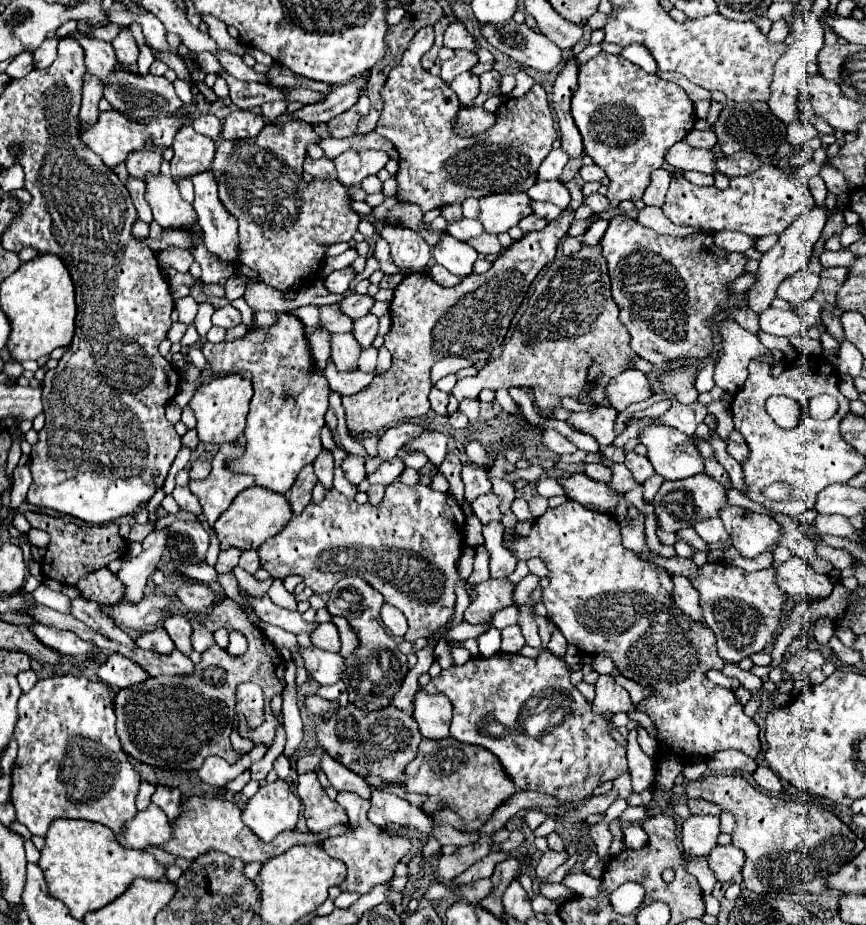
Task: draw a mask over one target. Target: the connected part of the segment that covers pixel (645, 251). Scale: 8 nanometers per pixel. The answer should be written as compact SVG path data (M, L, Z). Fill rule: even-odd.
M613 216L603 240L603 256L609 266L611 294L619 306L619 320L631 334L631 350L657 368L667 362L685 358L687 362L713 356L713 318L727 308L727 284L745 274L743 266L747 258L739 252L725 252L715 246L711 234L691 234L687 238L675 238L657 234L637 220L625 216Z

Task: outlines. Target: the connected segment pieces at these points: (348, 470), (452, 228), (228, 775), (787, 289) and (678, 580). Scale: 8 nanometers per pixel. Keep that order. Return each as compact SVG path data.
M347 454L343 464L343 474L351 484L359 484L365 478L365 458L357 456L357 454Z
M461 218L461 220L455 220L455 222L449 222L447 224L447 232L457 238L457 240L469 240L477 234L483 234L483 228L481 228L481 222L479 220L469 220L469 218Z
M255 746L249 754L239 759L233 766L227 764L225 760L221 760L219 756L209 756L205 758L203 766L199 768L199 778L211 786L225 786L229 780L233 780L235 776L249 770L252 764L259 762L267 752L267 746Z
M801 268L779 284L777 296L783 300L789 300L797 310L803 304L803 300L811 300L813 292L817 290L817 284L819 284L819 274L813 274L807 268Z
M673 576L673 584L675 584L673 588L675 604L695 622L701 622L701 606L697 604L697 590L689 584L689 578Z

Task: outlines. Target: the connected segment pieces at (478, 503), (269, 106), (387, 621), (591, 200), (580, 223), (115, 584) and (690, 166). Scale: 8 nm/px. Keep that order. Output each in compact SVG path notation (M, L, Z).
M485 494L485 496L479 496L473 504L473 510L475 510L475 516L485 524L485 522L491 522L491 520L501 520L501 512L499 512L499 498L495 494Z
M275 100L275 102L267 102L261 106L261 114L275 120L277 116L285 114L285 108L287 108L287 102L285 100Z
M385 604L380 611L380 618L383 620L383 624L391 630L391 634L395 637L403 637L408 630L408 624L405 616L401 612L397 612L393 606Z
M589 194L589 196L585 196L583 204L589 206L593 212L603 212L609 206L609 202L605 200L605 196L601 196L601 194Z
M589 216L589 218L585 218L585 220L573 220L573 224L571 224L571 228L569 228L569 234L571 236L583 236L585 232L587 232L587 228L591 226L591 222L593 222L593 216Z
M107 568L91 572L83 580L79 580L75 584L75 588L79 590L79 594L85 600L93 600L93 602L97 602L101 606L109 606L109 604L115 606L119 602L119 598L121 598L121 582Z
M685 140L673 144L667 154L665 162L675 170L697 170L705 174L715 174L715 158L709 150L697 150L685 144Z

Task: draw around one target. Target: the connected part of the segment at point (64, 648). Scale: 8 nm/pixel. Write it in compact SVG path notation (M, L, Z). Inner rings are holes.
M33 622L27 628L29 628L29 632L33 632L37 636L37 640L41 644L45 644L51 650L57 650L59 654L87 654L93 650L91 644L85 644L79 636L73 636L73 632L53 630L39 622Z

